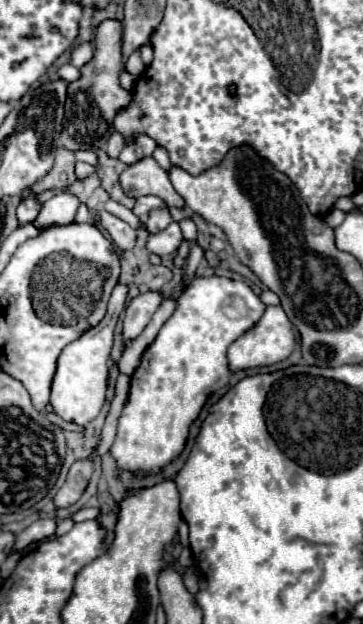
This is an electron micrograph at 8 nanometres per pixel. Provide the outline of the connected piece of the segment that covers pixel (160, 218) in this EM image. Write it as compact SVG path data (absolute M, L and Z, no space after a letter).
M154 211L154 215L150 215L148 217L150 219L150 223L146 223L146 229L148 229L148 233L158 233L158 231L162 231L162 229L166 229L174 219L170 219L170 213L166 215L166 211Z

